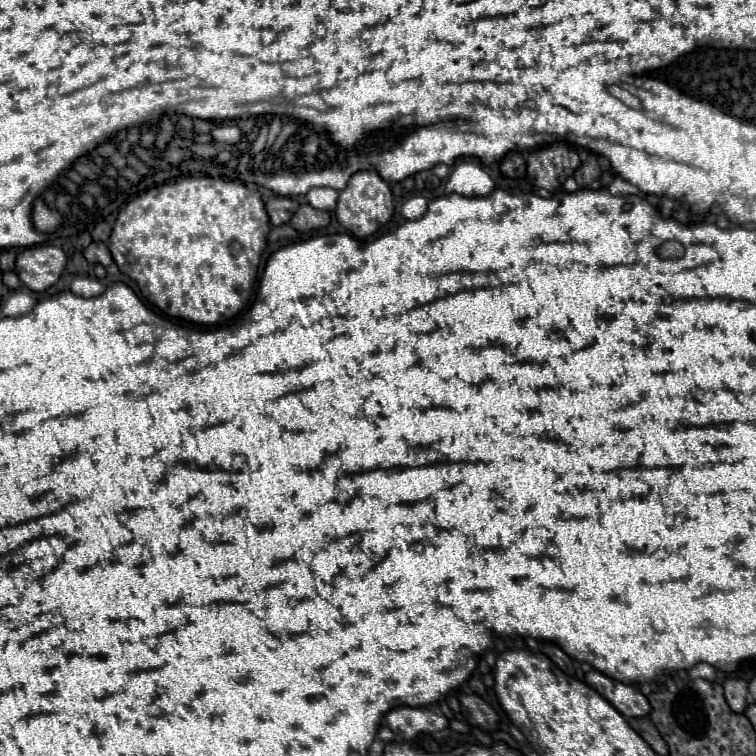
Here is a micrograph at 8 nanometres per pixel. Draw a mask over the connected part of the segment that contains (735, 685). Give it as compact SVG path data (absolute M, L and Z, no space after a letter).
M744 678L724 680L724 696L734 712L744 712L744 708L748 706L748 682Z

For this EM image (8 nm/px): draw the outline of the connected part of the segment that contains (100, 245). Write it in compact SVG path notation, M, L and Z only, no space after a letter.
M92 242L86 250L84 250L84 258L92 264L102 264L104 268L112 264L112 256L110 256L110 250L104 242Z

